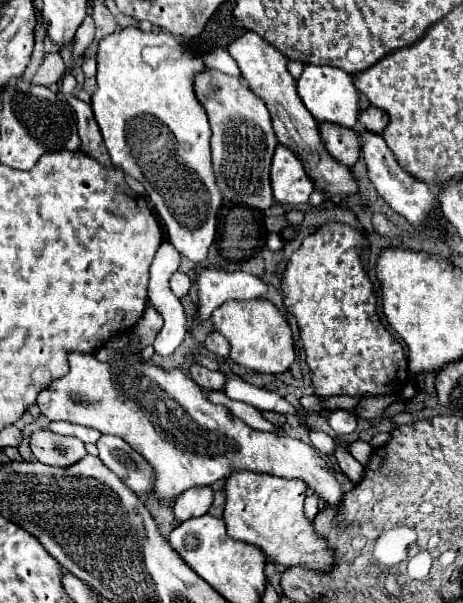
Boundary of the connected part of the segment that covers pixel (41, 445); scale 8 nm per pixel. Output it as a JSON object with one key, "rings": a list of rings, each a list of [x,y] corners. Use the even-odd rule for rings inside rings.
{"rings":[[[38,430],[30,436],[30,448],[38,462],[58,468],[68,468],[76,464],[84,454],[84,442],[72,436],[60,436],[50,430]]]}

